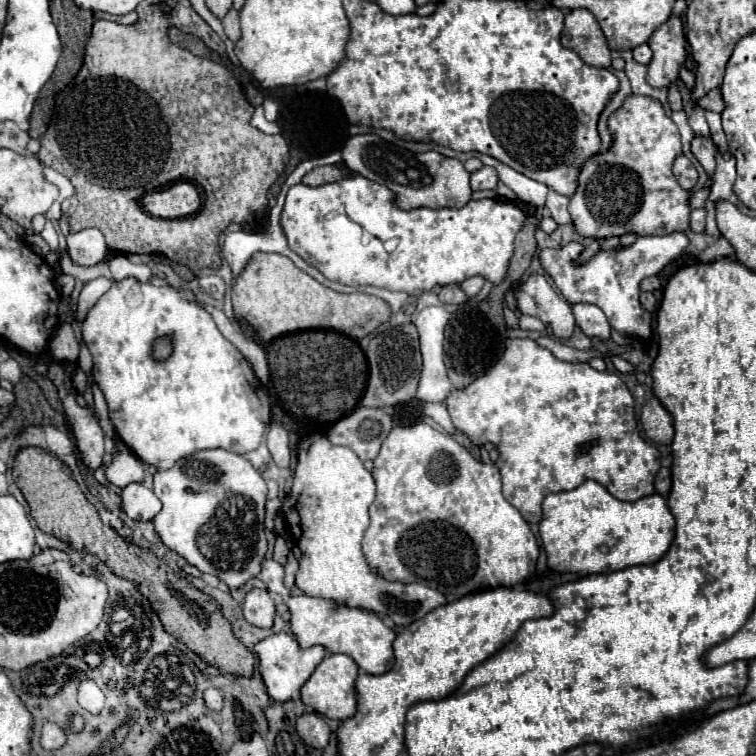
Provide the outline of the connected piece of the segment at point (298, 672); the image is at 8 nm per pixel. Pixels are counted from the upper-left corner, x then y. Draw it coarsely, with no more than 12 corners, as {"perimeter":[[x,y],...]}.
{"perimeter":[[289,632],[259,644],[259,672],[275,702],[295,700],[325,658]]}

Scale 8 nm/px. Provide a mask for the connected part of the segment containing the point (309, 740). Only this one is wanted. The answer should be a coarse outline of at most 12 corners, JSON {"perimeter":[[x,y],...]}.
{"perimeter":[[323,716],[297,718],[297,734],[313,748],[325,748],[331,736]]}

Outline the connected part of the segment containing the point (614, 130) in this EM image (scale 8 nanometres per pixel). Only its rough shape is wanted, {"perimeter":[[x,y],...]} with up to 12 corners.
{"perimeter":[[631,94],[583,162],[575,232],[685,232],[675,122]]}

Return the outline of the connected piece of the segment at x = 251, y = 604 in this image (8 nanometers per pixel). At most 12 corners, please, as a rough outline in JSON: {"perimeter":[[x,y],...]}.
{"perimeter":[[247,592],[243,616],[257,628],[271,628],[275,604],[269,592]]}

